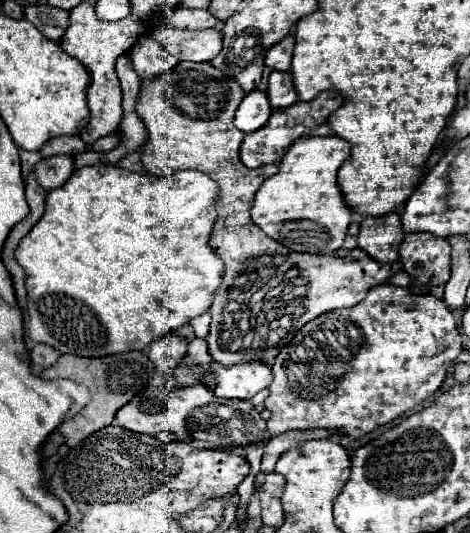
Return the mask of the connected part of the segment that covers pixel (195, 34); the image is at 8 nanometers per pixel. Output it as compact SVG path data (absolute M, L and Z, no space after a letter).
M165 25L153 31L153 37L177 61L195 61L195 63L211 61L221 51L223 45L219 29L187 31L187 29L175 29L173 25Z

